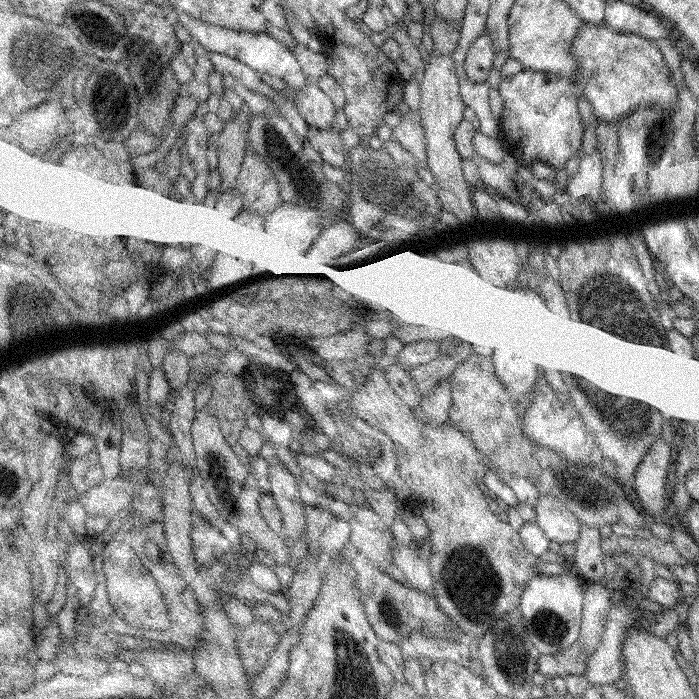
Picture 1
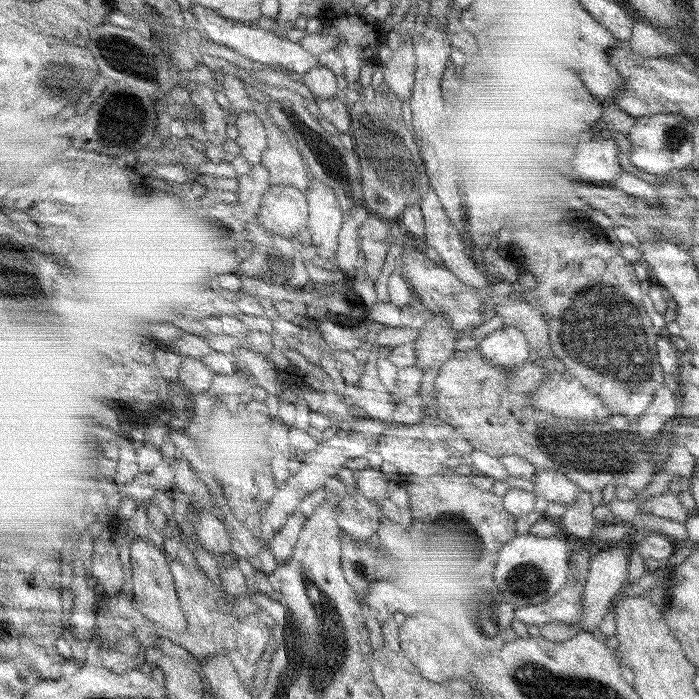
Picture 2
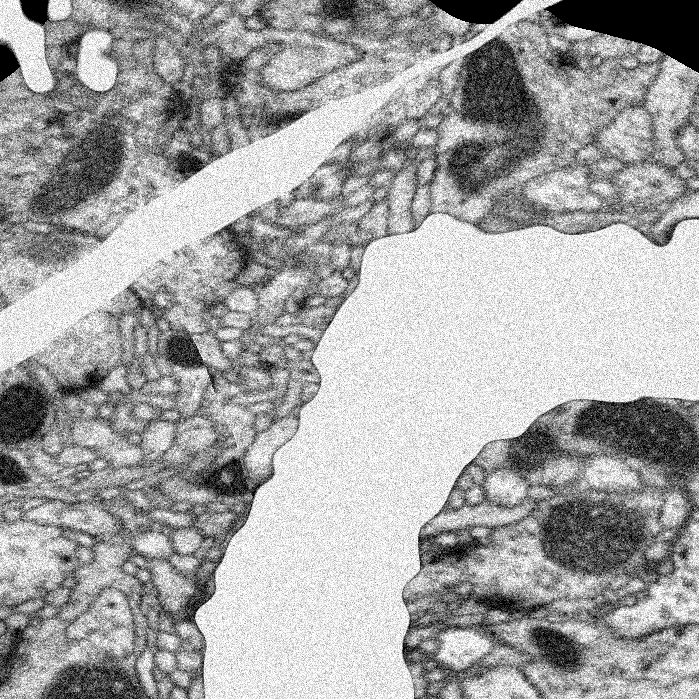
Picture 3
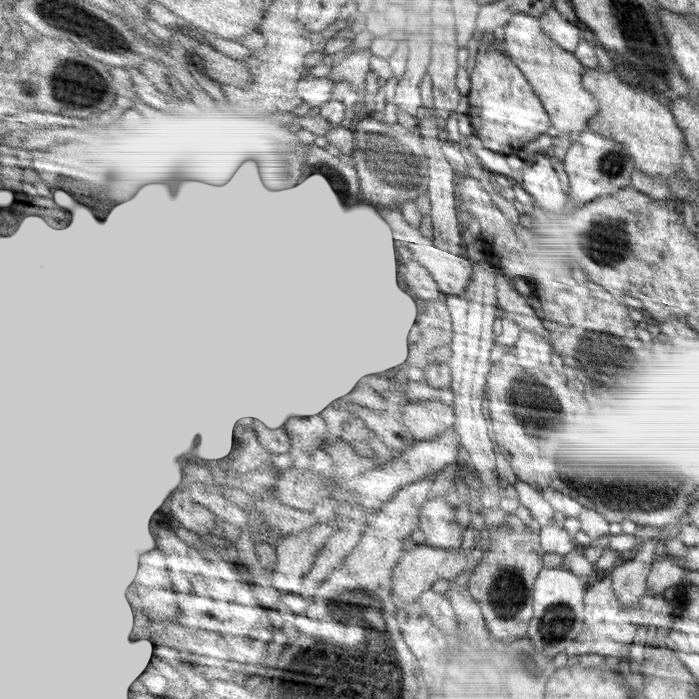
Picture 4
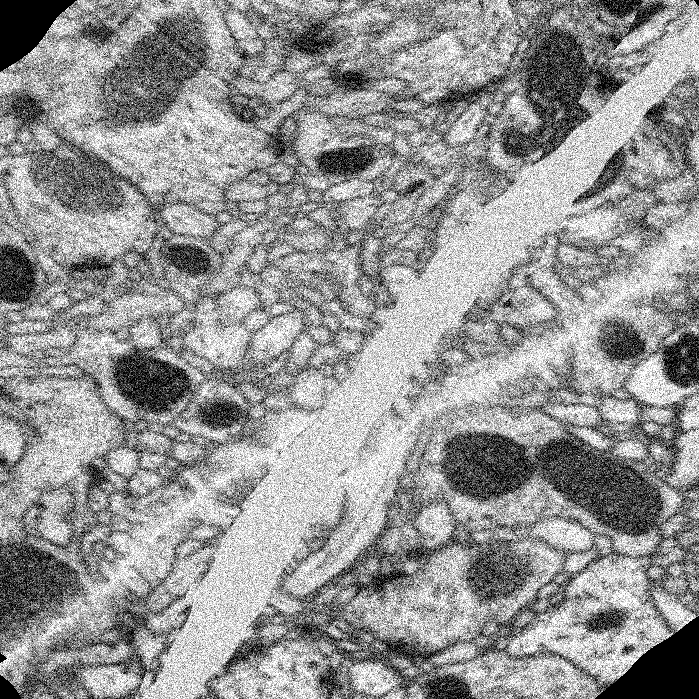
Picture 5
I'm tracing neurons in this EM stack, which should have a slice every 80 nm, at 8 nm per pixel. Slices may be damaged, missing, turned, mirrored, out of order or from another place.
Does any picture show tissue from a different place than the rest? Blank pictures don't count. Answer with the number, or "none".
none

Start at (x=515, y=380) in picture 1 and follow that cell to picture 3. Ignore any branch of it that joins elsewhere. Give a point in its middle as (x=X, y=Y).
(x=507, y=487)

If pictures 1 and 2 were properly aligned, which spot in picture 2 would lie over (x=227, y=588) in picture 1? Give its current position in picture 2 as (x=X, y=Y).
(x=230, y=592)

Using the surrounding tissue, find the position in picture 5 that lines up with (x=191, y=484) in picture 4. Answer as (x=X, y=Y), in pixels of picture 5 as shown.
(x=348, y=120)

